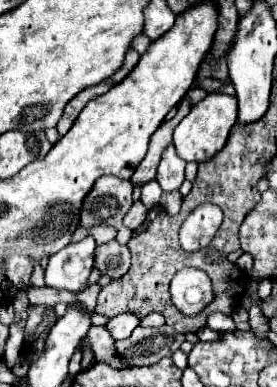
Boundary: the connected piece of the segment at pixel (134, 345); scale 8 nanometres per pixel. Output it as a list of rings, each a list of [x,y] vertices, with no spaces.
[[[166,324],[154,328],[138,326],[130,338],[116,340],[114,350],[126,366],[148,366],[164,356],[172,356],[182,342],[184,336]]]

